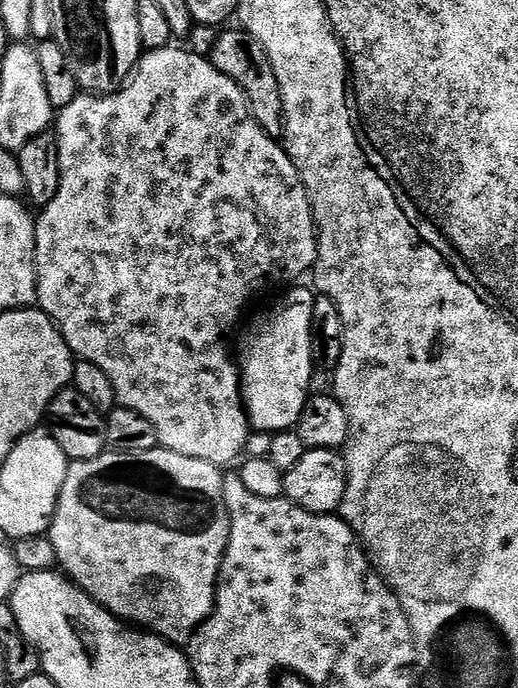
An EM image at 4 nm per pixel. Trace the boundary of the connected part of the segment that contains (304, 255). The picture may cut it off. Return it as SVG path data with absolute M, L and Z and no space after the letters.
M176 47L145 51L136 64L136 71L117 92L80 94L61 112L59 109L54 120L60 171L58 194L54 194L54 202L39 209L35 217L36 304L59 328L73 357L94 362L98 370L114 382L119 407L142 414L146 422L154 425L160 439L159 447L168 448L174 454L186 454L186 458L202 458L202 462L217 466L235 465L245 455L250 433L248 411L240 394L240 370L234 356L232 360L232 335L236 332L236 323L243 318L248 303L259 292L275 284L291 285L299 281L296 280L299 276L307 272L309 275L315 269L318 233L312 203L294 162L290 162L284 152L283 143L258 126L252 106L238 82L215 68L207 55L199 56L196 52Z

